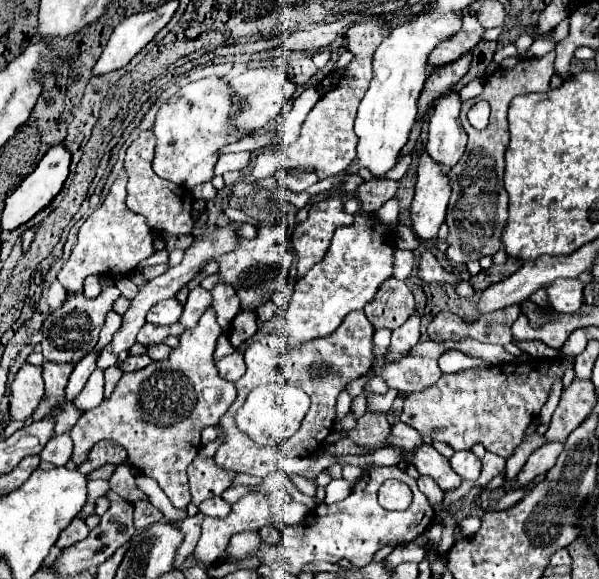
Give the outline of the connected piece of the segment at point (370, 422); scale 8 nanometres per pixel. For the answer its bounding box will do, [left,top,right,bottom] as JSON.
[346,409,390,449]

